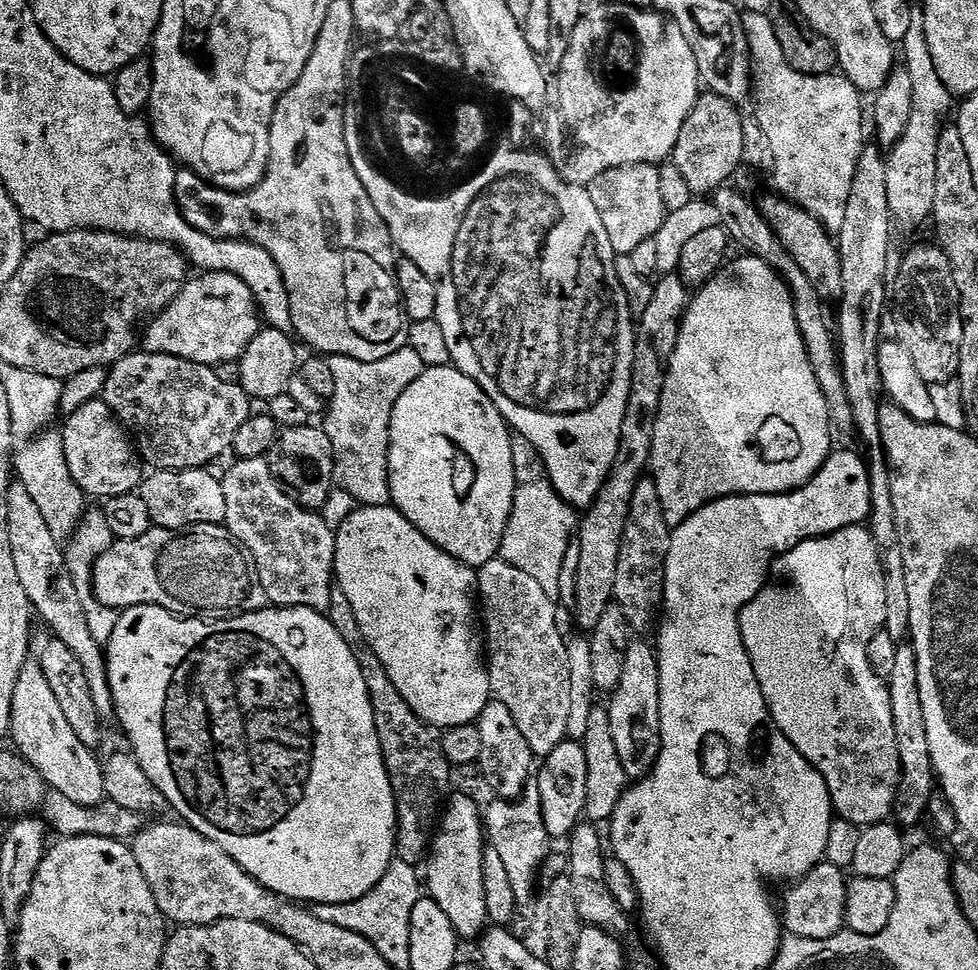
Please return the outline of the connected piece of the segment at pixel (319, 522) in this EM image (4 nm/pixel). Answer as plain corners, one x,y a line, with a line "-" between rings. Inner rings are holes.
237,459
235,463
236,465
234,465
225,476
222,476
222,494
226,494
226,518
224,519
223,527
228,529
228,532
235,540
242,542
246,546
246,550
250,550
250,554
258,566
258,578
262,578
262,586
266,590
269,601
271,601
275,607
309,608
315,612
327,613
328,607
330,606
330,594
334,587
334,573
336,570
335,531
328,525
328,521
324,519
320,512
312,512
309,508
302,507
293,496
288,495
284,485
274,478
267,459

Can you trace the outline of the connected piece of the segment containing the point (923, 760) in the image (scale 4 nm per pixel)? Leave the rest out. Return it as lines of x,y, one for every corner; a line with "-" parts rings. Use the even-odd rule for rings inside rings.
902,642
897,645
897,659
893,673
888,679
890,708
893,715
894,738
898,747
900,764
899,786
893,805
893,813
897,825
902,828
919,827
920,820
927,813
933,792
936,788
933,762
930,758
930,744
927,741
926,724
922,711
922,698
918,687
917,654
911,643

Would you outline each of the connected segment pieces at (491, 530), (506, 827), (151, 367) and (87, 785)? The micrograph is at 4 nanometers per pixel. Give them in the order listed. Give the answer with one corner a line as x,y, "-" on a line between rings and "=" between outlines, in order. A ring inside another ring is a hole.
455,366
425,367
424,373
414,382
410,382
410,386
406,386
406,390
402,394
402,398
398,398
390,418
388,481
392,495
391,507
399,510
427,540
434,542
434,546
438,546
443,552
453,556
460,564
465,564
473,570
480,569
486,562
499,557
503,531
506,530
507,520
510,518
511,506
514,502
517,483
514,478
512,437
513,433
510,431
508,423
505,422
504,415
494,406
491,398
481,390
478,382
474,382
466,374
459,372
=
530,784
525,788
524,799
519,802
495,799
488,808
485,807
483,813
487,841
492,848
496,849
498,858
505,865
516,901
522,906
531,900
536,888
535,878
536,876
538,878
540,867
550,854
548,849
550,837
540,810
538,787
=
143,350
133,351
131,354
124,356
117,364
111,365
107,369
108,377
104,383
102,399
107,404
108,409
115,415
116,419
124,425
125,429
130,433
131,439
134,441
135,447
138,449
139,455
142,457
143,463
150,466
152,470
167,470
169,472
180,472
184,468
203,468
209,467
211,460
216,460
224,451
231,449
235,442
235,436
242,424
246,422
249,416
253,415
254,404
247,392
240,387
239,383
223,380
219,376
215,367
207,364
195,364
189,360
183,360
177,356
167,356
166,354
154,354
=
27,662
22,666
15,683
10,740
16,743
15,751
38,770
51,791
66,794
66,798
78,802
78,806
94,808
105,803
101,757
96,757
97,753
87,748
78,734
74,734
70,722
66,722
66,714
62,714
62,706
38,662

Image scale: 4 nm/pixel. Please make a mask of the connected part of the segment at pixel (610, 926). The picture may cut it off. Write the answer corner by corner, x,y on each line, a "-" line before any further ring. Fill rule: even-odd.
580,822
573,829
567,841
566,875
570,878
570,886
574,886
574,897
578,906
578,914
585,925
600,928
604,932
621,934
628,928
629,913
620,909
618,902
610,895
610,886
606,886
606,844
600,841
600,832
595,823

